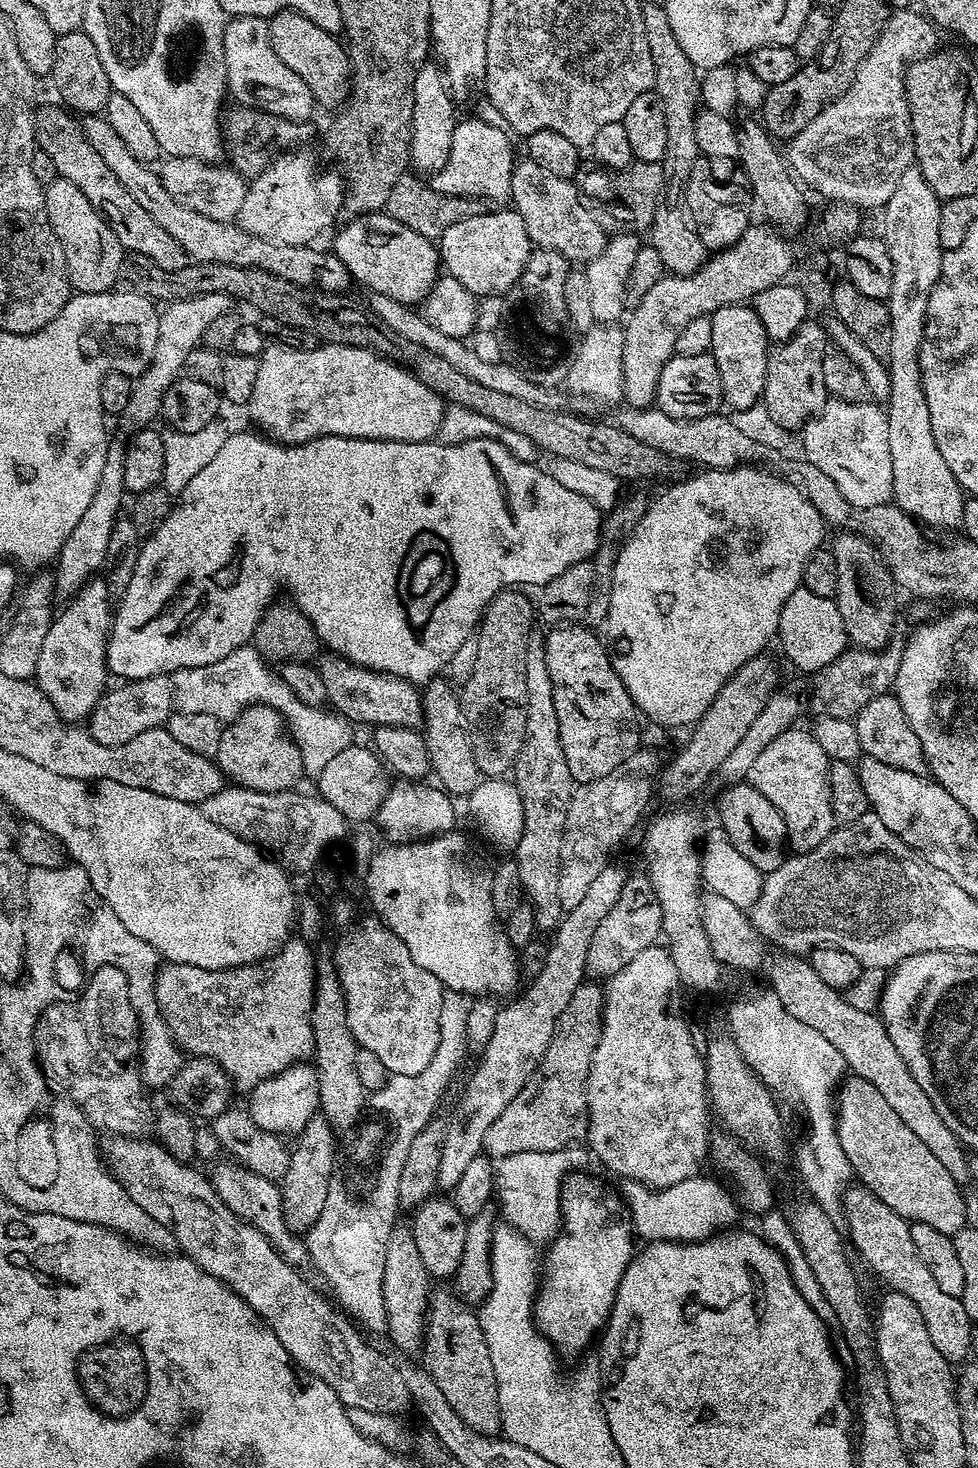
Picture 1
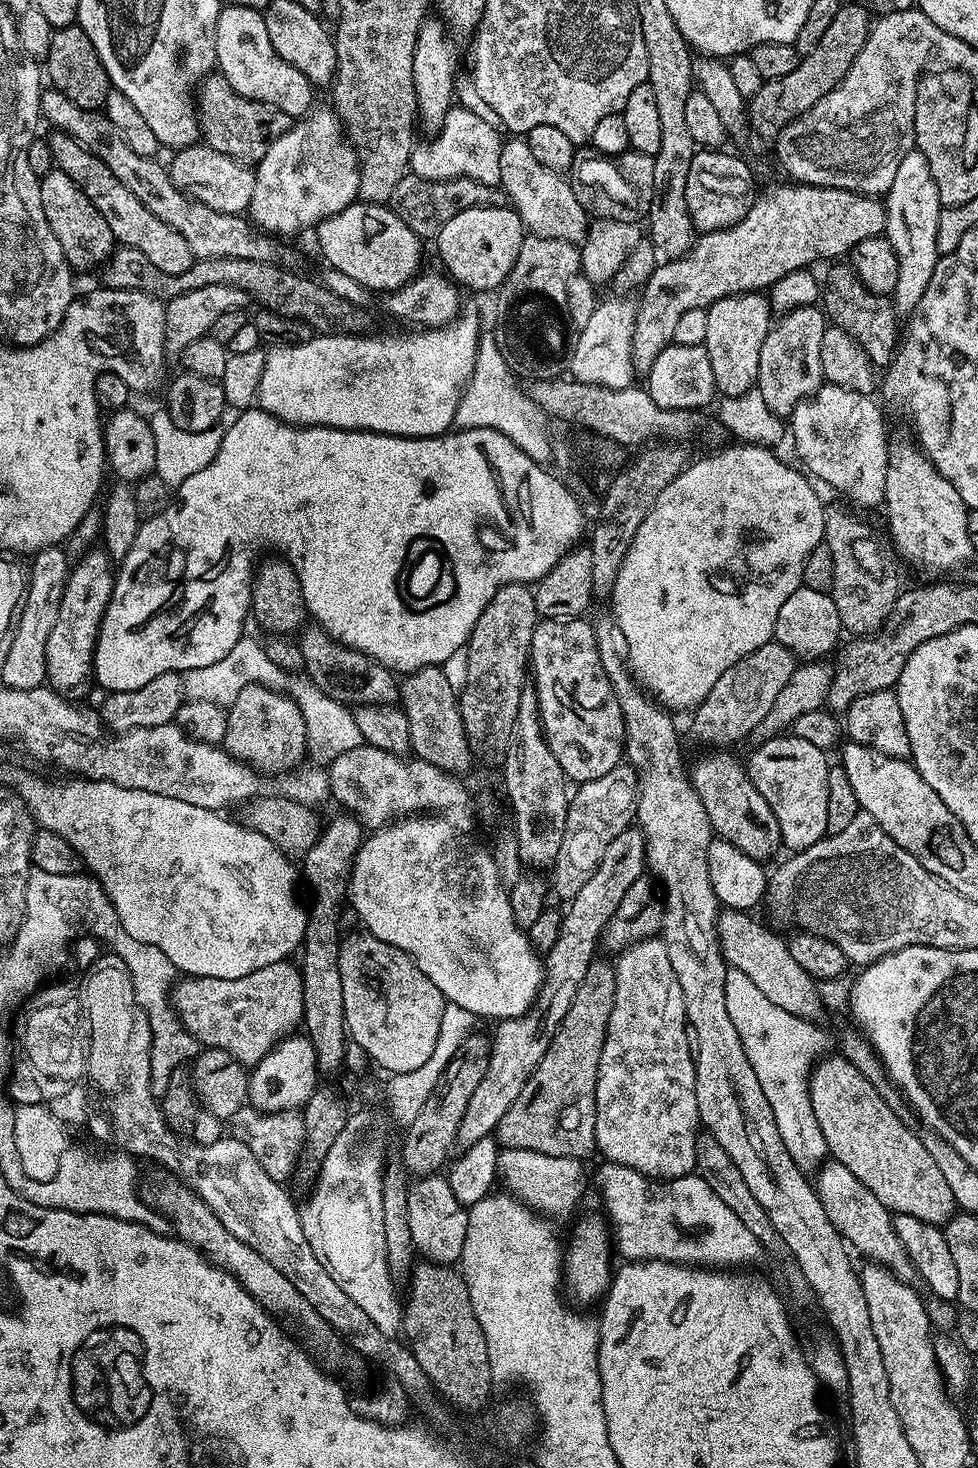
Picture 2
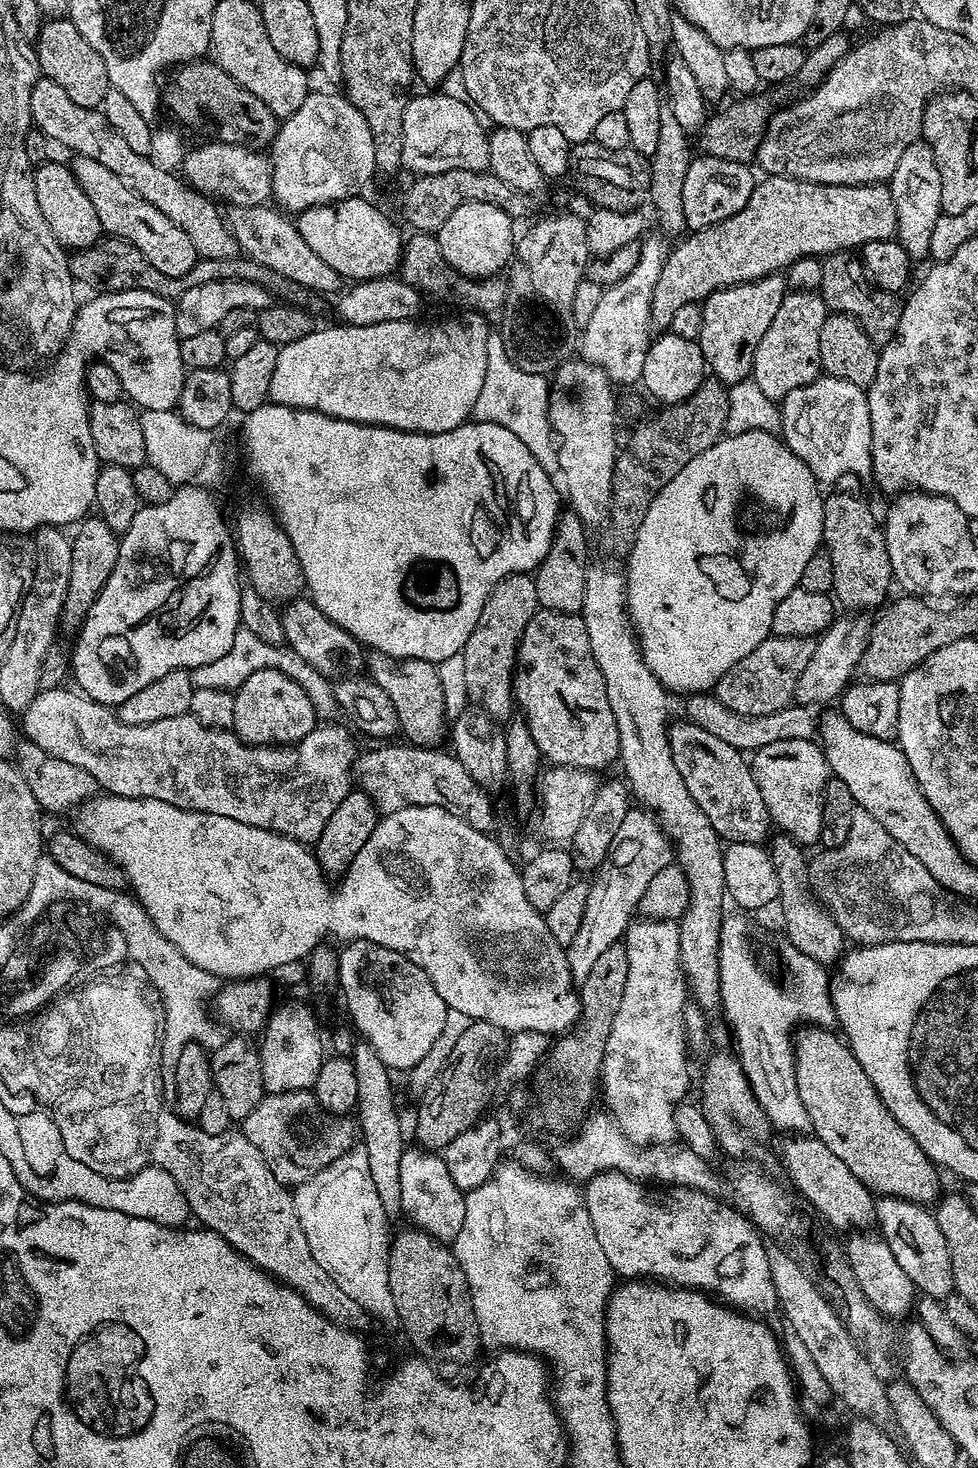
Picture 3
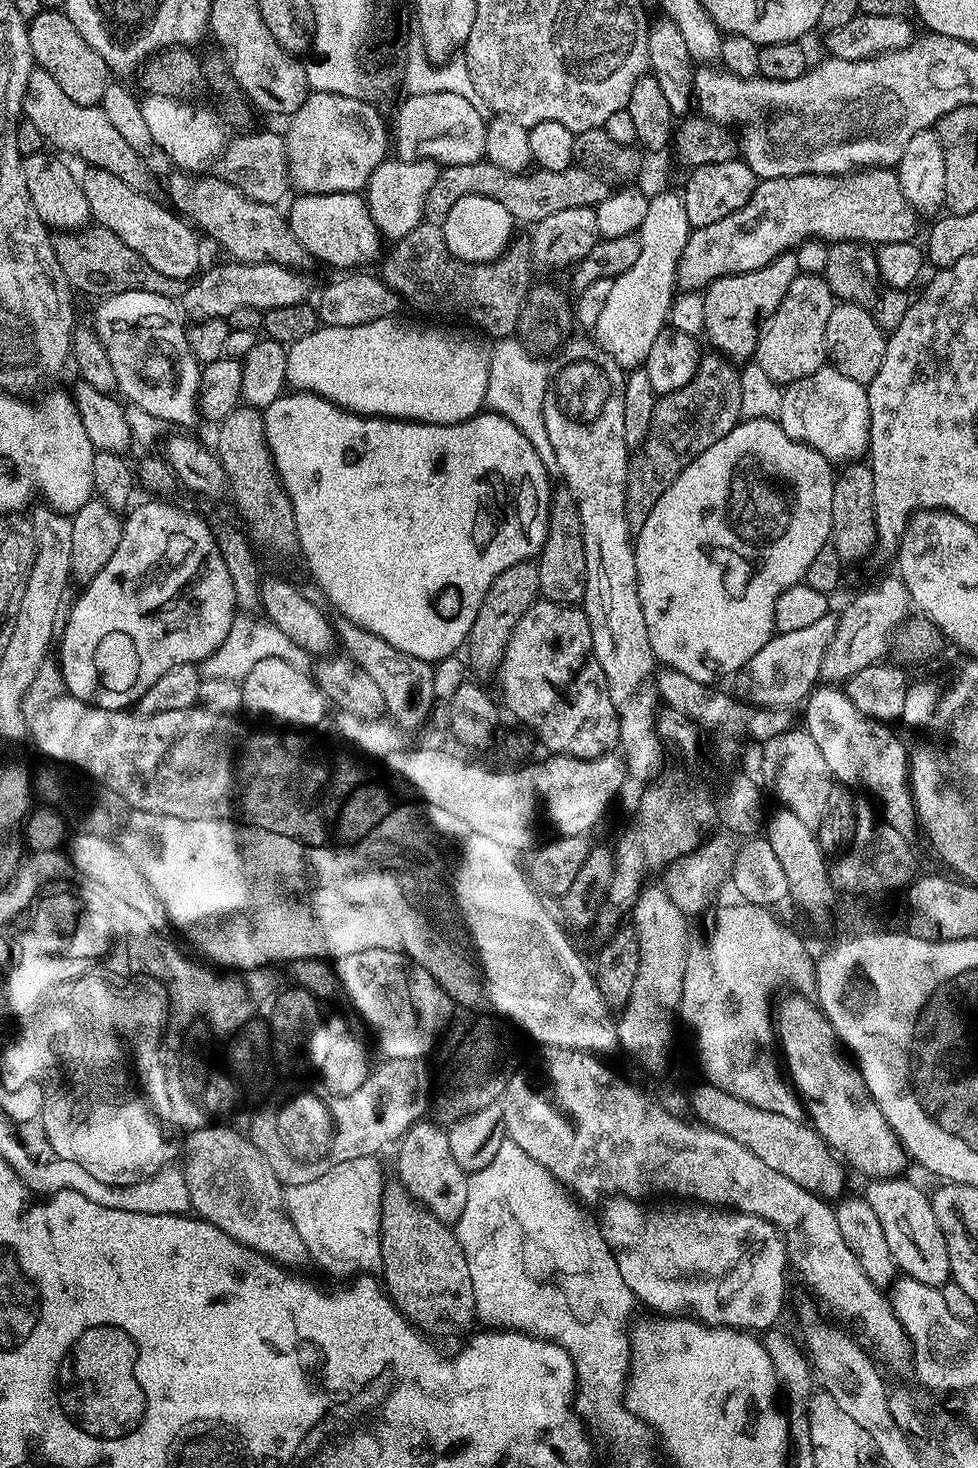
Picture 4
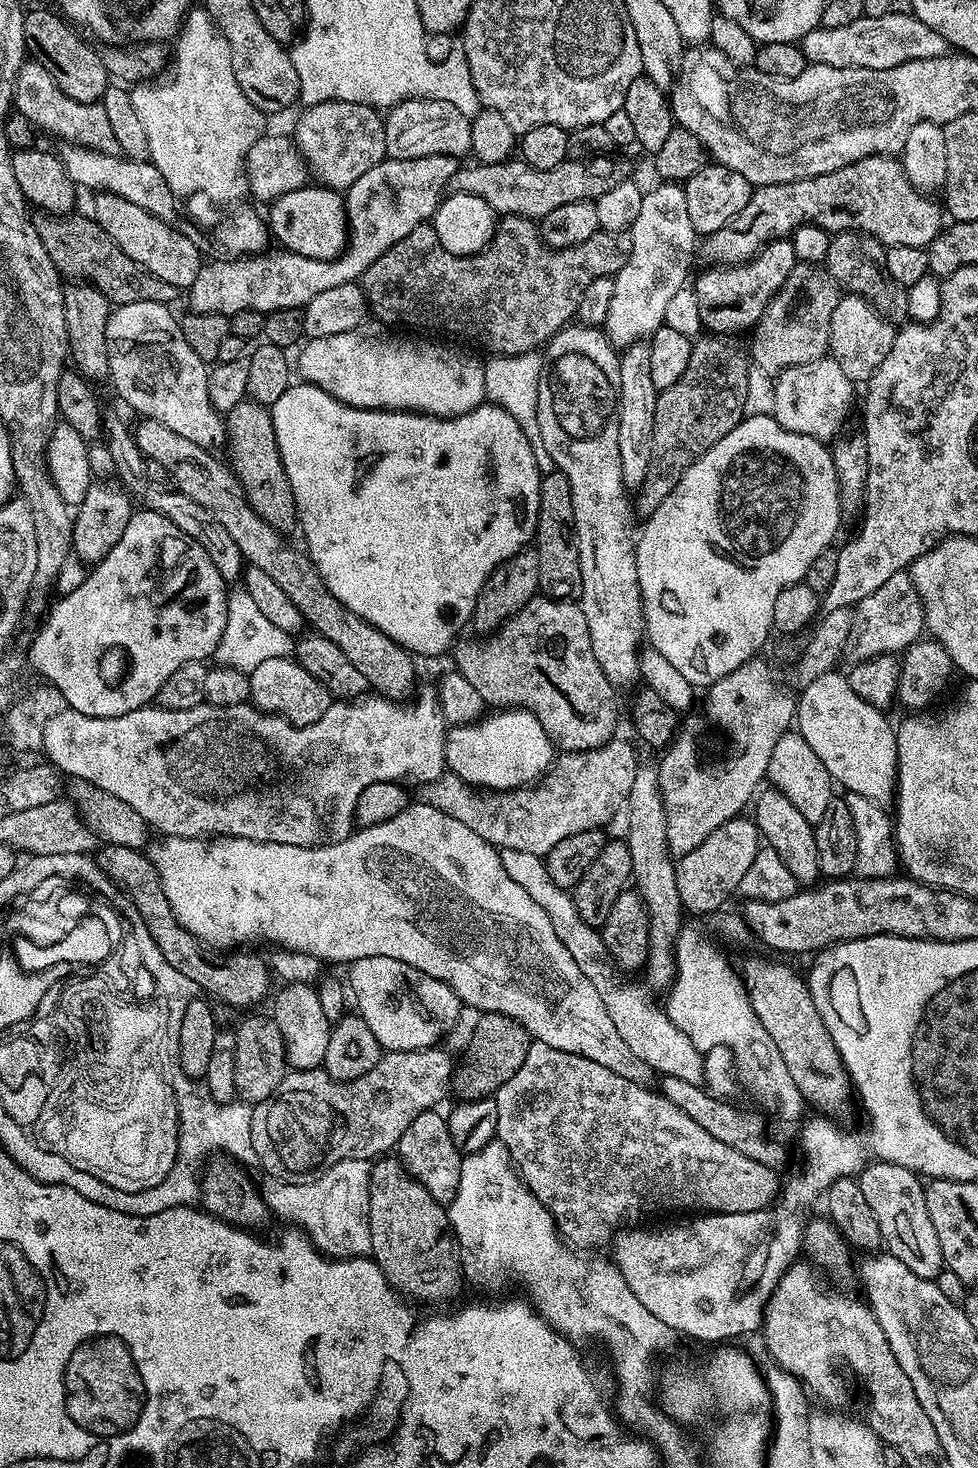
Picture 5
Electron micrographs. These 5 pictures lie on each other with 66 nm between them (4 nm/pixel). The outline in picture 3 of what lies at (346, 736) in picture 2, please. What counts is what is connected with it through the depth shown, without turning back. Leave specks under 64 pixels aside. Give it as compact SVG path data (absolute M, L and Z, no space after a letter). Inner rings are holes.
M241 627L240 631L234 634L234 642L230 646L230 650L226 650L226 654L213 655L205 660L208 660L205 664L204 661L197 663L196 667L191 669L193 688L235 690L242 686L242 682L246 682L246 678L250 678L250 674L254 674L254 670L273 668L294 678L294 682L298 682L298 686L302 686L302 690L306 690L306 696L310 698L310 702L321 717L337 715L336 699L332 693L333 685L330 683L329 677L314 670L314 666L310 666L310 662L298 658L298 654L294 654L292 648L270 645L269 642L262 641L245 627Z

